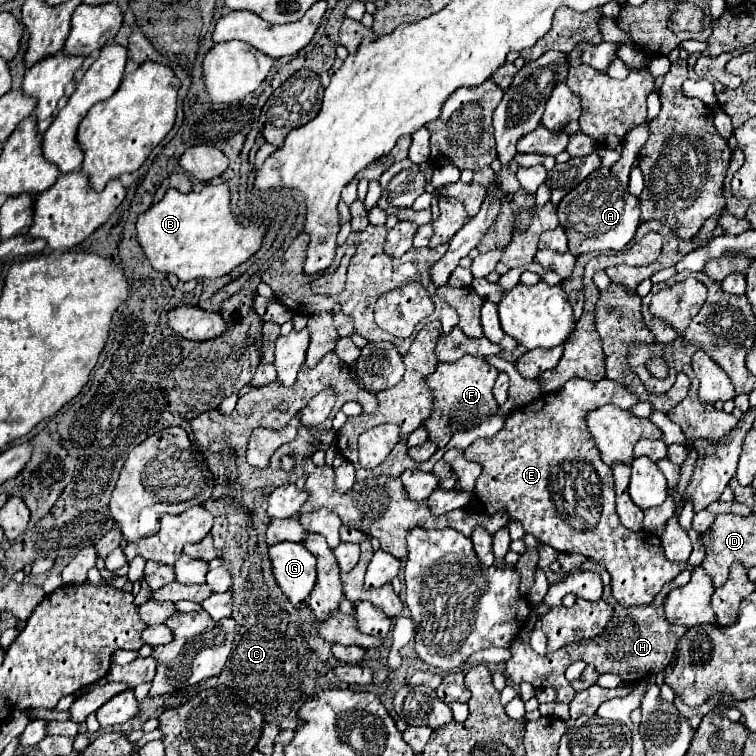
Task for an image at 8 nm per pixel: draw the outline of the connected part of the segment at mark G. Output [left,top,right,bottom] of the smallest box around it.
[268,542,316,606]

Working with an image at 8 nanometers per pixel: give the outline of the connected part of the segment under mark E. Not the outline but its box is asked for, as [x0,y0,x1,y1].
[464,378,692,606]

